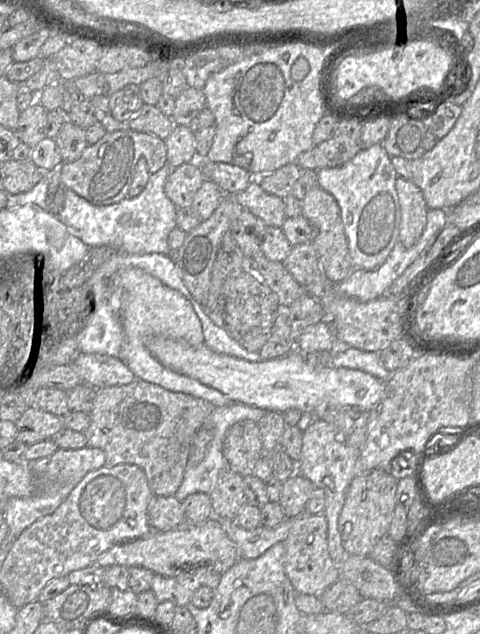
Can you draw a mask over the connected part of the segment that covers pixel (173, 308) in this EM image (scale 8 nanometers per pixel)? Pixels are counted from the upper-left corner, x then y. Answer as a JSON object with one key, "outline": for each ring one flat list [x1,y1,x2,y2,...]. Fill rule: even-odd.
{"outline":[[140,268,121,270,106,279,103,286,106,295,109,295,115,286,121,290,120,316,124,329,124,342,118,358,134,373,136,379,156,384,168,391,185,393,207,400,216,407,231,403,220,391,164,366,145,346,145,338,153,335,174,338,192,346,204,344,201,322,191,302,185,296,167,287,158,278]]}

